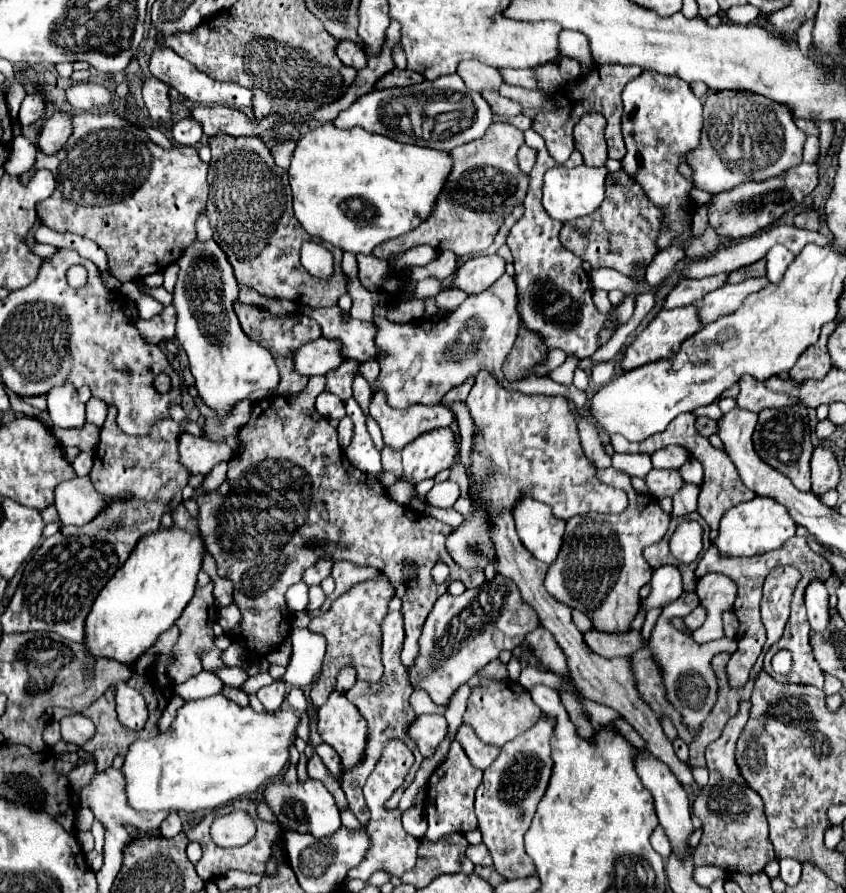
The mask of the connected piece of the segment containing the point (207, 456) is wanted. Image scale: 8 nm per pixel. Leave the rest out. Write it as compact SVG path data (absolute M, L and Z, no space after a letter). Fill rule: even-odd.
M187 432L179 438L179 462L191 474L207 474L217 462L229 460L229 456L229 444L215 444L201 436L191 436Z

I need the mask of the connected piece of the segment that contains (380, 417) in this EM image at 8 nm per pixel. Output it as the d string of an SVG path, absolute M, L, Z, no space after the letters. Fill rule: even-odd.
M373 394L369 412L381 428L385 446L393 450L401 450L423 432L447 428L453 422L453 414L445 410L445 406L409 406L409 410L393 410L381 394Z

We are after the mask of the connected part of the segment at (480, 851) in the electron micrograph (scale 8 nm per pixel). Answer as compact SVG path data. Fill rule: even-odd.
M477 844L477 846L469 846L467 848L467 858L473 862L473 864L481 864L481 866L491 866L491 854L487 850L485 844Z

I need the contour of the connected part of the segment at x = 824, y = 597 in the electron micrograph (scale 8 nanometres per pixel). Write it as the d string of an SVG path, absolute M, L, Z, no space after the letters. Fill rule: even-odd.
M813 580L805 588L805 608L807 608L807 618L813 630L823 630L829 624L829 594L827 588L821 580Z

